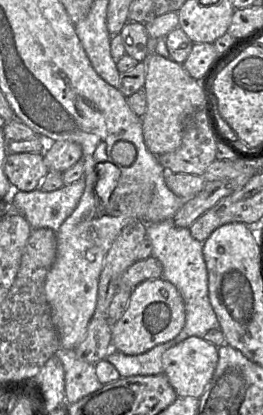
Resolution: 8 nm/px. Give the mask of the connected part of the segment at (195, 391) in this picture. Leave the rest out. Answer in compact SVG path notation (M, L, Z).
M191 336L166 350L164 375L178 397L200 398L218 364L218 347L203 337Z

